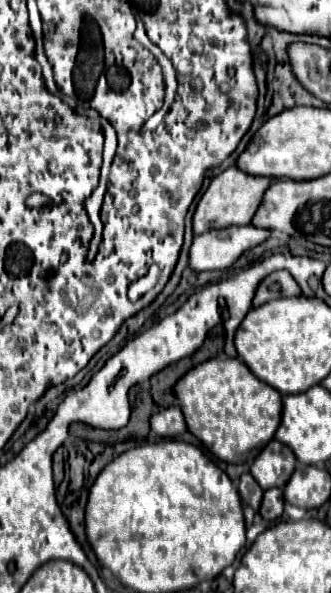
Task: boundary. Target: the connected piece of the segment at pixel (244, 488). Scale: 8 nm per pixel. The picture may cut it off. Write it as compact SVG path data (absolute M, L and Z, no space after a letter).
M249 473L241 475L241 481L239 481L239 493L241 493L243 503L251 505L255 511L259 509L261 499L263 499L263 489L259 489L259 483L257 483Z

